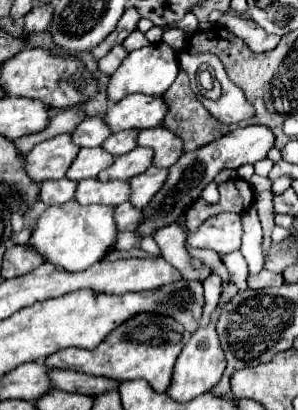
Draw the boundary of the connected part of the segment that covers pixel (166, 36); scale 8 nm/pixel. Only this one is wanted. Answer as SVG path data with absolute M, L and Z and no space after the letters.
M171 29L171 31L165 31L163 33L163 43L167 43L167 45L171 45L171 49L175 49L175 51L183 51L183 47L185 47L185 37L187 37L187 33L183 33L181 29Z

